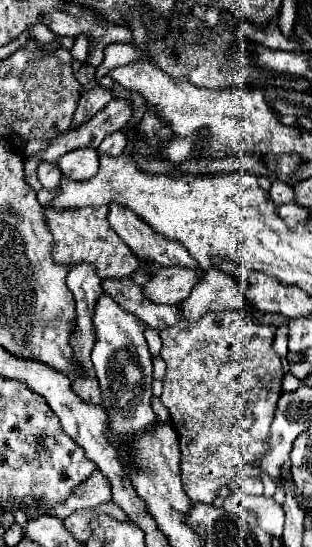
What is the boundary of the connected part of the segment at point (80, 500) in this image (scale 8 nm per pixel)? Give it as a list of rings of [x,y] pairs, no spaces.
[[[96,470],[96,474],[92,474],[86,482],[82,482],[74,488],[74,492],[70,494],[70,498],[66,498],[66,502],[58,502],[58,506],[52,506],[50,510],[44,510],[44,512],[48,516],[66,518],[76,510],[92,508],[92,506],[98,506],[98,504],[104,504],[104,502],[110,502],[110,500],[112,500],[110,484]]]

